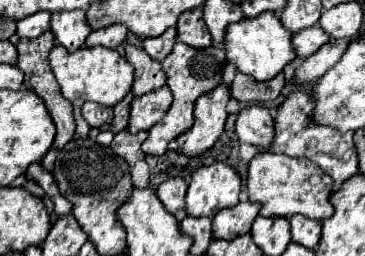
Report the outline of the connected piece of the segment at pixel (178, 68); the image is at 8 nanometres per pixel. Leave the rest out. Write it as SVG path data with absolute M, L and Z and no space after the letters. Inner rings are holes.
M176 42L174 50L164 58L162 68L168 76L168 88L174 96L174 102L170 106L170 110L162 116L162 120L158 120L150 130L148 130L148 138L142 142L142 150L144 154L164 154L170 140L178 138L182 132L186 132L194 118L192 118L192 110L194 110L194 102L198 96L212 92L220 82L222 82L222 74L224 74L224 66L226 66L226 52L222 48L216 46L208 46L208 48L192 48L188 44Z

